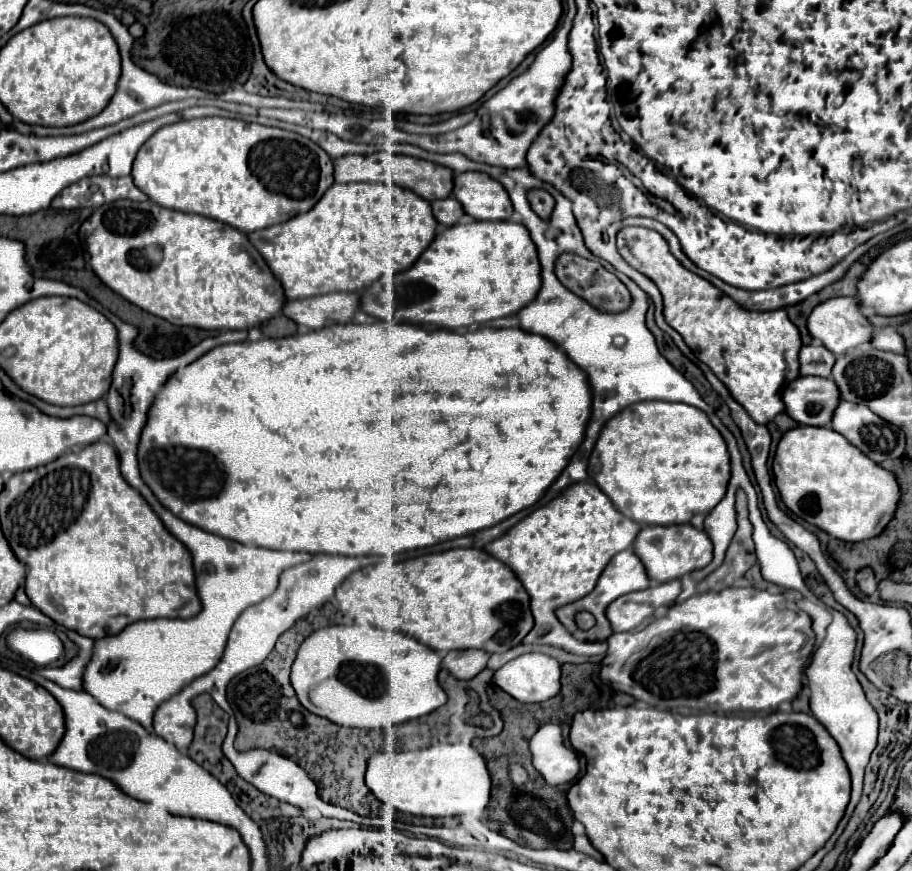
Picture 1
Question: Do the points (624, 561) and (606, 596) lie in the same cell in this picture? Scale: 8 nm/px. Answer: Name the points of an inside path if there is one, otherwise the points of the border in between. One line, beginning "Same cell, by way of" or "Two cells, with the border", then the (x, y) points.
Same cell, by way of (610, 595)

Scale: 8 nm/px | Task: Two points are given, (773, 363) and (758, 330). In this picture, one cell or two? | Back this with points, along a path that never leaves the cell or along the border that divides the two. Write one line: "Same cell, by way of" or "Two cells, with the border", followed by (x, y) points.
Same cell, by way of (769, 349)

